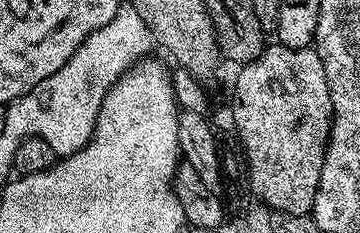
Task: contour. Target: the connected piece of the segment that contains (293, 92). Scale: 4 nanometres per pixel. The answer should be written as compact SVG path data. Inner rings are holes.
M281 45L267 46L265 51L260 53L250 63L243 63L237 68L238 76L234 79L234 127L238 130L238 139L242 142L242 147L246 150L246 167L250 170L249 190L271 212L284 215L310 215L314 209L314 198L320 185L320 175L326 156L326 144L330 137L330 120L332 112L330 110L330 90L328 89L328 77L324 73L324 61L318 56L317 50L313 46L304 49L288 49Z

